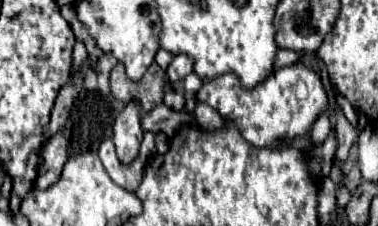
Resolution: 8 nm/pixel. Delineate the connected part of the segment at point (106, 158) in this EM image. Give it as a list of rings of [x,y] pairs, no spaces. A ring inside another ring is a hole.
[[[103,140],[101,148],[99,148],[99,158],[101,158],[105,170],[109,172],[109,176],[117,184],[121,184],[129,192],[135,192],[139,188],[139,184],[141,184],[144,177],[145,163],[141,162],[141,160],[135,160],[135,162],[131,162],[127,166],[121,164],[111,140]]]

